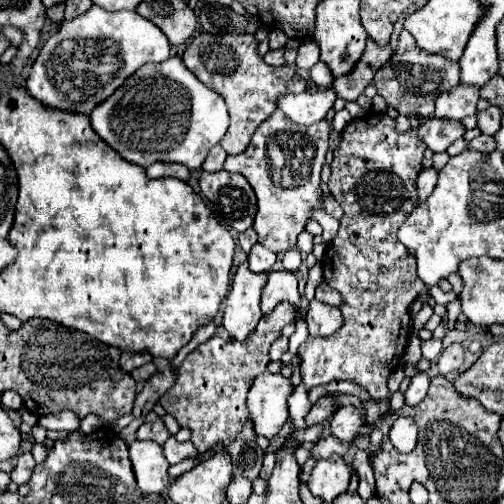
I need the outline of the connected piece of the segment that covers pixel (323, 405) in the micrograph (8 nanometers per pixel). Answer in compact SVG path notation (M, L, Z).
M322 395L310 409L310 413L306 415L306 425L312 427L312 425L318 425L322 423L332 411L332 395Z

